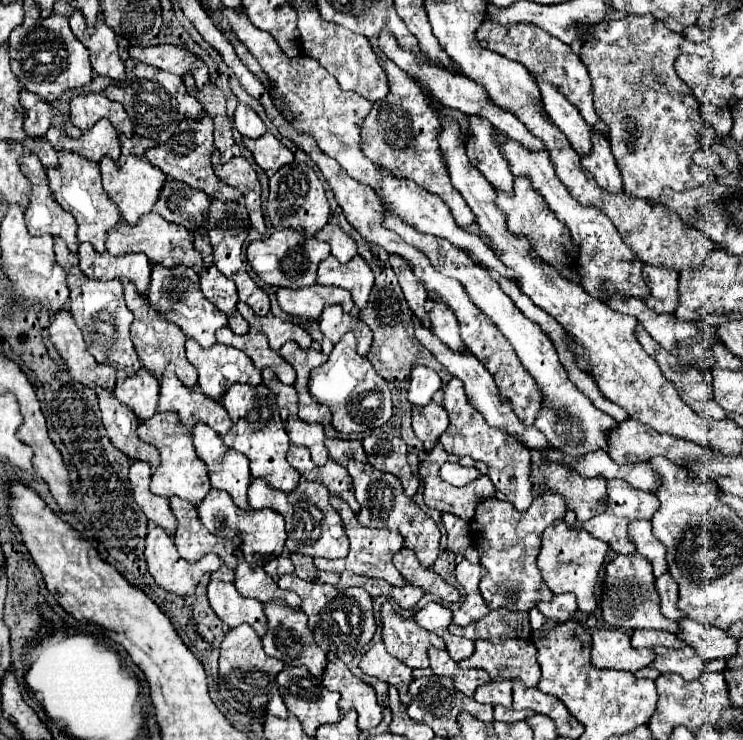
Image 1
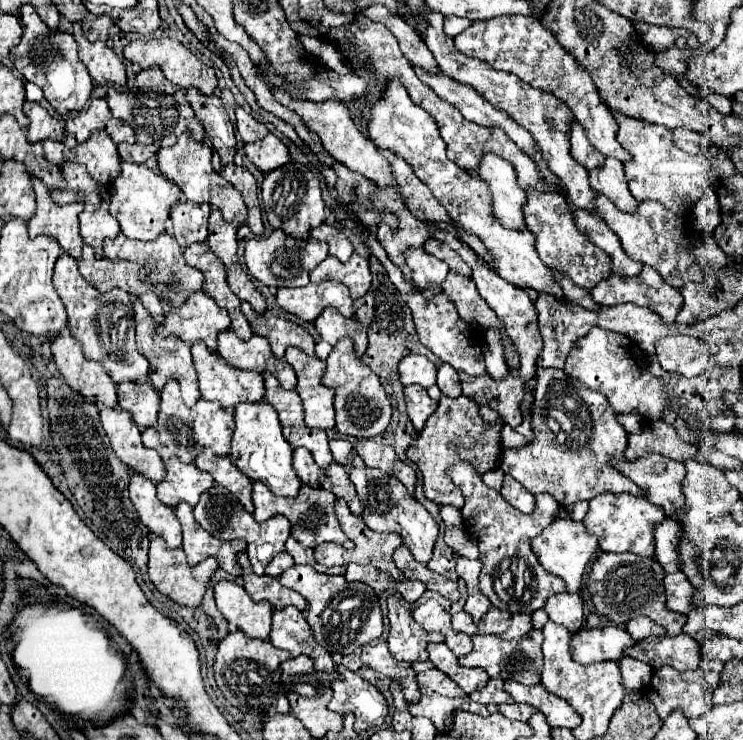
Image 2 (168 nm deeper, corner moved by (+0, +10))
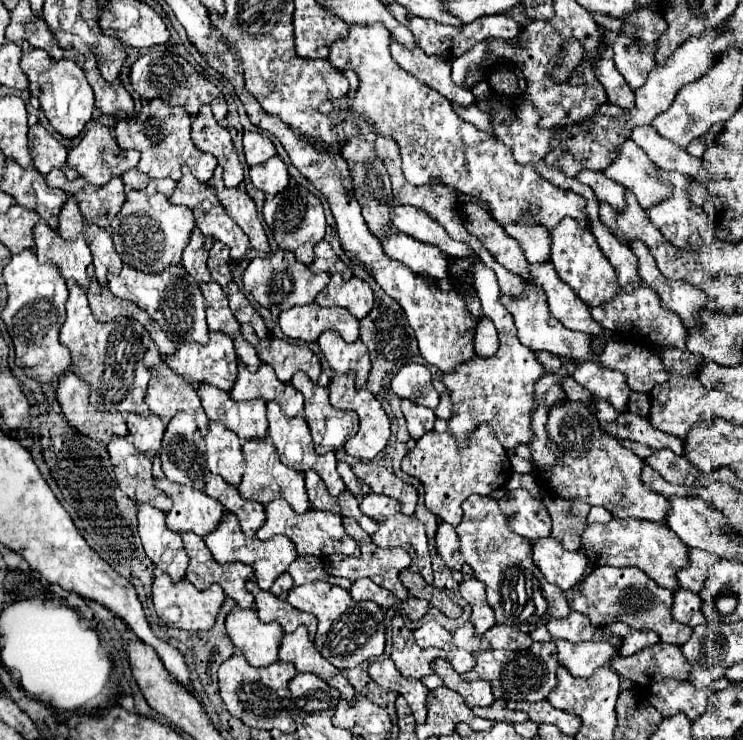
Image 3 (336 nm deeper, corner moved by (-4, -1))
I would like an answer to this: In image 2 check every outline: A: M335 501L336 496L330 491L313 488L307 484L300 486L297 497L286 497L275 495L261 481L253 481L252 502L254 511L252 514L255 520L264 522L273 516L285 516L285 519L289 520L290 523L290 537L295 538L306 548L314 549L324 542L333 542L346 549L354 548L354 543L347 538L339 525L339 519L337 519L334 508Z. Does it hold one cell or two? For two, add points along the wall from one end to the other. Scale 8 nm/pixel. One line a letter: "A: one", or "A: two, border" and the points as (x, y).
A: one

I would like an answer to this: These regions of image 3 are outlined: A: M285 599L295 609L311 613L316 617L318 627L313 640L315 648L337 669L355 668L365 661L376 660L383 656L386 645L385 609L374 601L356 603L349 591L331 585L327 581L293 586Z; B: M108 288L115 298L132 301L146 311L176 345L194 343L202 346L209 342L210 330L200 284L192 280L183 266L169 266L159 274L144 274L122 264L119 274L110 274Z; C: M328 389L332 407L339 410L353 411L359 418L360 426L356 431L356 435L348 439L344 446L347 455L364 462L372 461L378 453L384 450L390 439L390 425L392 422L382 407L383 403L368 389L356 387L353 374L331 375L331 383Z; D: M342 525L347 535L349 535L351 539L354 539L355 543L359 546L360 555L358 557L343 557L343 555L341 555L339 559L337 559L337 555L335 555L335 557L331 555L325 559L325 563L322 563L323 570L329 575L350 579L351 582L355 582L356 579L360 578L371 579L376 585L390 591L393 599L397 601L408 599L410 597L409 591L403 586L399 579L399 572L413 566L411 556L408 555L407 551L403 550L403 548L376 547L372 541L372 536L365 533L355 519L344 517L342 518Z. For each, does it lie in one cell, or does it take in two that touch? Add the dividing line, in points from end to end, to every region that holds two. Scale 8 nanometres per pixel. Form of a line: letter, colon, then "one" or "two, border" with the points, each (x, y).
A: one
B: one
C: one
D: one

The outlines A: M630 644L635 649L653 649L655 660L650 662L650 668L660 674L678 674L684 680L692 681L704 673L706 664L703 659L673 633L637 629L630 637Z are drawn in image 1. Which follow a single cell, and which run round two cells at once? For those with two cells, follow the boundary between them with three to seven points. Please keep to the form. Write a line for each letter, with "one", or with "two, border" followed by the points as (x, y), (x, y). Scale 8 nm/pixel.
A: two, border (684, 645), (671, 648), (660, 644), (655, 645), (653, 648)

